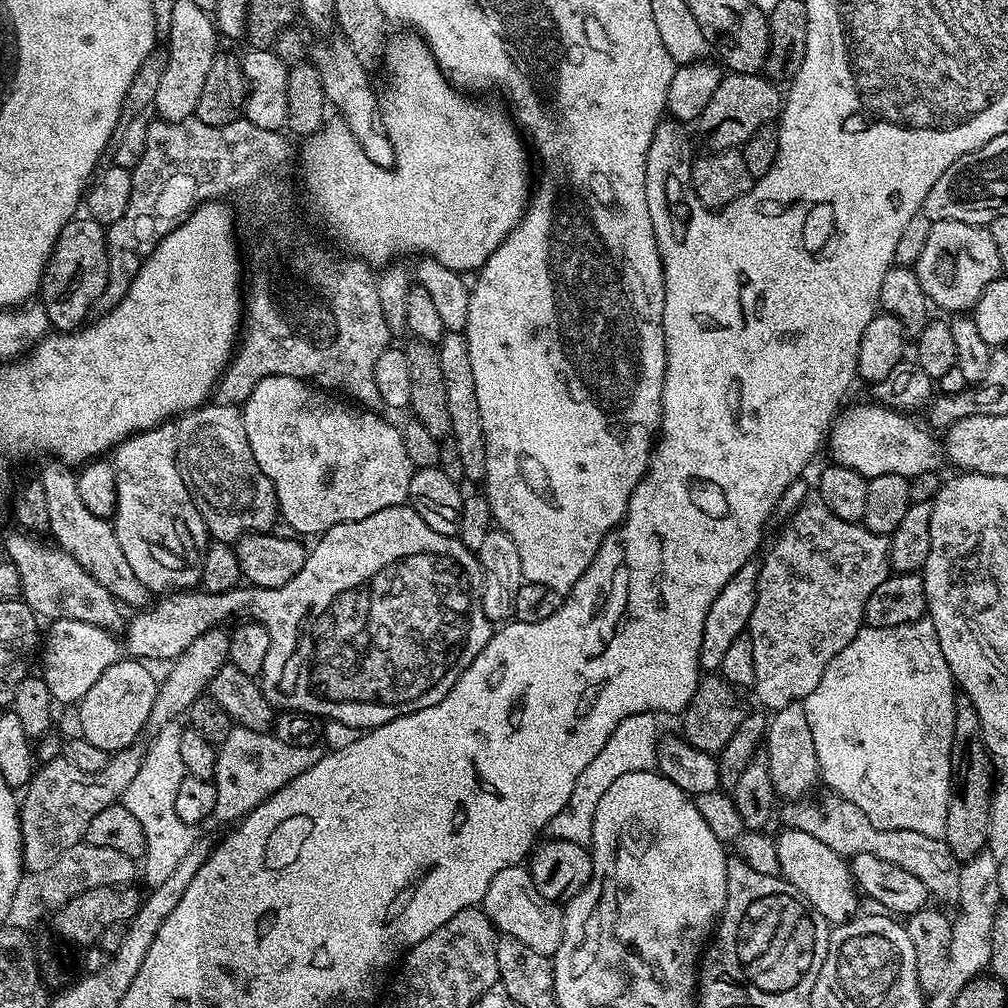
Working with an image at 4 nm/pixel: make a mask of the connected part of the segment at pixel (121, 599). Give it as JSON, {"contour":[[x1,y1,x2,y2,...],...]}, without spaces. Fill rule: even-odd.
{"contour":[[52,462,38,473,40,484,46,490,46,507,50,513,48,532,51,539,74,561,82,566,86,573,93,575,121,605,129,604,132,610,140,610,149,603,148,587,138,582,138,574,130,562,126,562,126,554,122,554,122,546,118,546,115,527,108,520,98,518,86,510,76,485,77,473,67,464]]}

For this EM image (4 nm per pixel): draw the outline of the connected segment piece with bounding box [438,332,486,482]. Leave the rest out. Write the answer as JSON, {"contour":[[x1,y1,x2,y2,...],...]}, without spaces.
{"contour":[[445,332,438,345,438,362,442,366,442,378,446,378,446,403,450,409,450,438,458,446,458,455,462,458,464,480,483,481,486,474,486,438,482,434,482,418,478,414,478,390,474,390,474,370,470,366,468,339,463,332]]}

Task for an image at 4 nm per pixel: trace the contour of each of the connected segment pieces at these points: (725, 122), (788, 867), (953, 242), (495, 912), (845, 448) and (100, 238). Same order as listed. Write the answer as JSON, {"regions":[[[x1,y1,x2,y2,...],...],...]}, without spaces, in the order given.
{"regions":[[[734,72,725,75,721,79,718,90,714,90,714,98,710,98,710,102,706,102,702,110,698,121,701,134,721,140,724,143,721,145,724,146,736,146,749,140,760,127,773,123,780,115,782,92,775,87,779,88,764,74,751,76]],[[785,827,783,831,781,836,775,837,780,875,789,880,811,902,812,908,826,917,830,924,842,924,853,919,858,912,858,889,855,880,852,879,849,861,830,850,826,842,818,842,818,838,810,838,810,834,802,830]],[[957,220,933,223,914,271,929,301,951,314,964,314,975,308,978,298,982,298,982,290,1002,276,998,249,994,247,994,238,990,238,987,227]],[[517,866,498,870,484,895,482,911,488,915,497,933,513,936,538,953,555,957,562,942,564,913,559,903,542,898,542,894,538,894,531,871,527,867]],[[869,402,869,404,856,404,853,408,845,407,832,422,832,427,826,436,827,447,832,447,831,459,835,463,846,466,850,470,858,470,858,474,866,477,881,476,882,474,898,474,909,478,927,471,941,471,945,467,946,457,939,439,931,436,933,433,927,427,919,428,911,415,895,412,883,404]],[[73,218,62,234,58,234,55,244,51,245,52,253,44,267,44,277,40,280,38,300,44,305,49,325,57,332,77,331,93,315,92,307,95,309,99,305,108,281,108,233,105,225,91,218,80,219]]]}

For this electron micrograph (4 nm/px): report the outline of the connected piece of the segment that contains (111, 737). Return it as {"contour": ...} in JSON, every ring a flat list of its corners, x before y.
{"contour":[[122,658,111,664,98,682,94,682,78,704,79,733,84,740,109,754,131,747,137,741,136,736,147,725,158,687,147,668,143,661]]}

